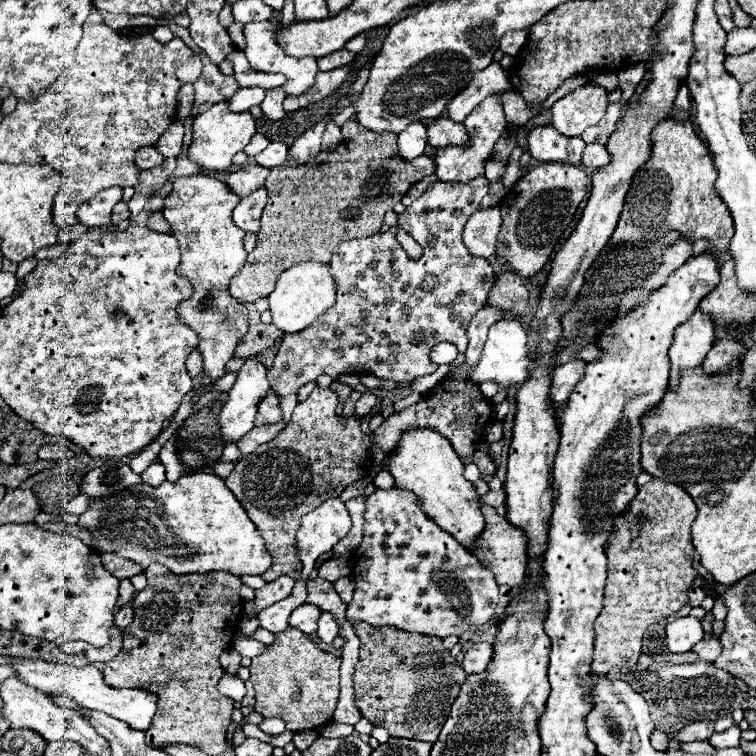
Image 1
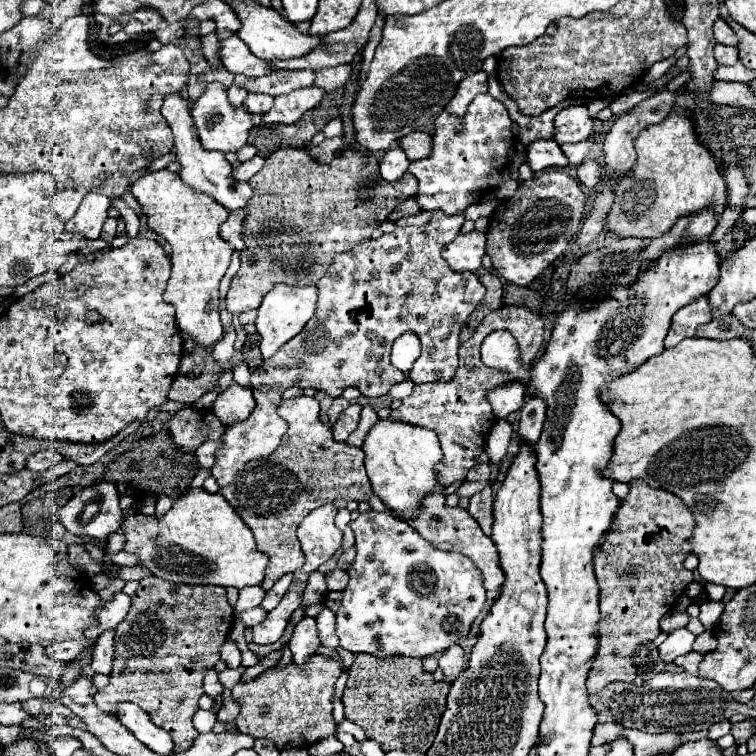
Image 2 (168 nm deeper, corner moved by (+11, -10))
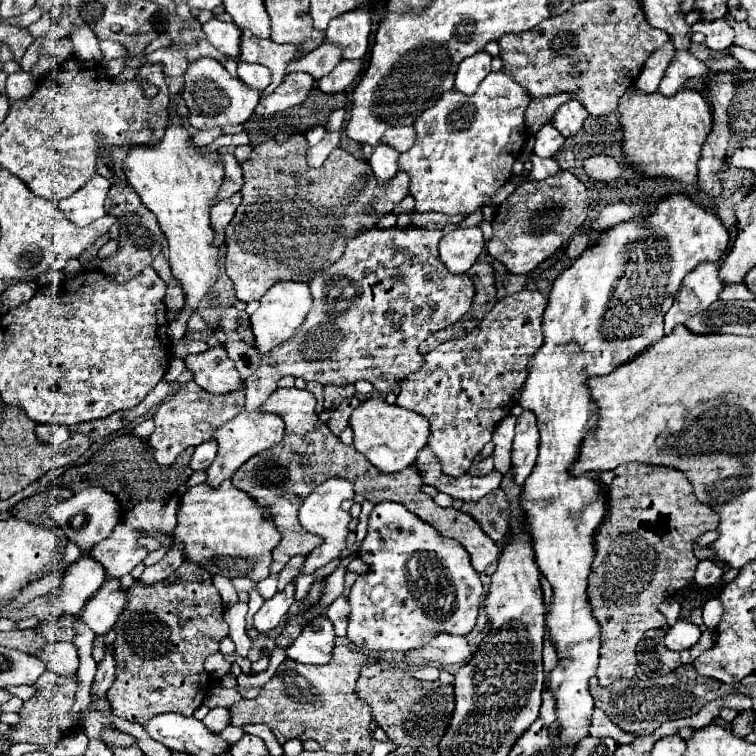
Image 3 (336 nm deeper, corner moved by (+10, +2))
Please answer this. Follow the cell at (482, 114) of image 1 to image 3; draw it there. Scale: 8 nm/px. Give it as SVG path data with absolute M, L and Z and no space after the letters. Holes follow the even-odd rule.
M490 72L472 96L450 90L444 92L432 108L422 112L414 122L414 146L398 158L398 170L410 176L410 196L416 200L416 212L468 216L488 204L490 198L512 178L512 164L526 142L524 112L530 100L528 90L522 88L512 74Z

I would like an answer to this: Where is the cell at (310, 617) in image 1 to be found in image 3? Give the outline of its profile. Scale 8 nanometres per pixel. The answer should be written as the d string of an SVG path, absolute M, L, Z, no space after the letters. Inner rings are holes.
M316 618L302 636L286 650L288 658L302 664L328 664L332 660L332 650L336 646L334 626L328 618Z

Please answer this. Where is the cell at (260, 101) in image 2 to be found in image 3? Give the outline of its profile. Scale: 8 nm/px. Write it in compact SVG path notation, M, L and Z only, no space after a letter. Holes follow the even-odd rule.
M238 62L238 78L246 82L250 88L264 90L270 84L270 70L262 64L250 64L250 62Z

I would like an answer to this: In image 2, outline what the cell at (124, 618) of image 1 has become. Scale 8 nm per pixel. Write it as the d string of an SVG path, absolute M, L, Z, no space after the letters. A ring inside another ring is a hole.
M107 630L99 636L95 648L93 648L93 660L91 660L91 670L93 672L101 672L101 674L109 674L111 670L111 660L113 660L113 652L115 652L115 646L113 646L113 636L115 632L113 630Z

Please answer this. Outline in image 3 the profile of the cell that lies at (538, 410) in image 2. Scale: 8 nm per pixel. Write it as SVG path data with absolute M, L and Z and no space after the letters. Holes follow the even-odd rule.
M524 410L522 416L518 418L516 424L516 438L512 444L512 472L514 472L514 482L518 486L524 484L524 480L530 476L536 454L538 454L538 428L536 428L536 418L532 412Z

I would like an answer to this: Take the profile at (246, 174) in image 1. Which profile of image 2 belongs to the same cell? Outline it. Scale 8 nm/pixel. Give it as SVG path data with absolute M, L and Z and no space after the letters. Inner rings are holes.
M171 94L171 96L165 98L161 114L169 122L169 126L173 130L173 136L175 136L175 156L177 156L177 162L181 164L181 172L179 172L181 180L185 184L189 184L193 190L213 196L213 200L217 200L227 210L245 208L247 202L253 196L253 190L251 190L249 182L241 182L241 180L233 178L231 164L227 162L224 153L209 152L209 150L201 148L201 144L197 140L197 130L195 130L195 124L193 124L193 118L191 118L187 102L181 100L179 94Z

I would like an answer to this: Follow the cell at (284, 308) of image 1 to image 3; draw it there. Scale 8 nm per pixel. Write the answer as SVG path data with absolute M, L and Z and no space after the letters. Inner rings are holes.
M278 282L272 288L268 288L268 292L260 298L260 308L250 316L256 348L260 350L260 354L266 354L278 344L286 342L304 322L310 308L312 308L312 300L306 282Z

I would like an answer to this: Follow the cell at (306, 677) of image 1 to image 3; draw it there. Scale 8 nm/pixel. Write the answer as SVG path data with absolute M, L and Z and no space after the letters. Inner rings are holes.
M336 646L334 660L326 666L306 666L286 660L278 666L268 684L260 688L260 694L254 700L240 700L230 708L230 724L266 724L280 744L298 738L316 740L324 750L334 754L366 752L372 746L372 714L370 706L356 694L356 680L360 678L360 670L374 662L374 656L348 646Z

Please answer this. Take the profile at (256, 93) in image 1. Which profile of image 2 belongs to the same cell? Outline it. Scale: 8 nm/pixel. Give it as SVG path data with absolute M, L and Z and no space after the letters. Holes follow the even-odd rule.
M231 86L227 90L227 94L229 94L229 102L231 102L233 108L241 108L243 102L245 102L245 98L247 98L247 92L241 90L241 88L237 88L237 86Z

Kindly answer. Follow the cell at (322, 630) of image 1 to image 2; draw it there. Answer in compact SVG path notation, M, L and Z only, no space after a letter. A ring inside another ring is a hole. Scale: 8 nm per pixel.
M325 608L315 618L315 622L317 622L317 632L319 632L319 638L321 638L321 644L329 646L329 648L337 648L339 640L337 640L337 634L335 634L335 614Z

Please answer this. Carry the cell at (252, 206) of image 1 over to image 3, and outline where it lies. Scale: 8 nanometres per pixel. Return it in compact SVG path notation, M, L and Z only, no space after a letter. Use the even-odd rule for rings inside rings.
M236 192L228 200L220 200L216 206L212 206L212 210L210 210L212 226L218 230L224 230L228 226L228 222L234 218L234 212L236 212L240 200L242 200L242 196Z

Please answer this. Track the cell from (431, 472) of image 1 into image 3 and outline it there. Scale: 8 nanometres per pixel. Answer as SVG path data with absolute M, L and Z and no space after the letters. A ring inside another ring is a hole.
M368 398L350 416L350 426L354 430L354 448L364 454L380 472L398 472L412 466L420 448L426 446L430 436L428 420L400 406L390 406L384 398Z

